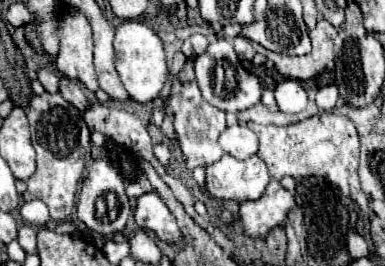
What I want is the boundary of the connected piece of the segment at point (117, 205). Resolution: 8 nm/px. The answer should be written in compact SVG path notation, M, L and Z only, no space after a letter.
M93 160L87 168L87 176L83 178L79 202L77 202L77 216L85 226L101 236L111 236L115 232L121 232L127 224L127 218L131 214L131 202L125 194L125 182L119 174L119 170L109 160Z

